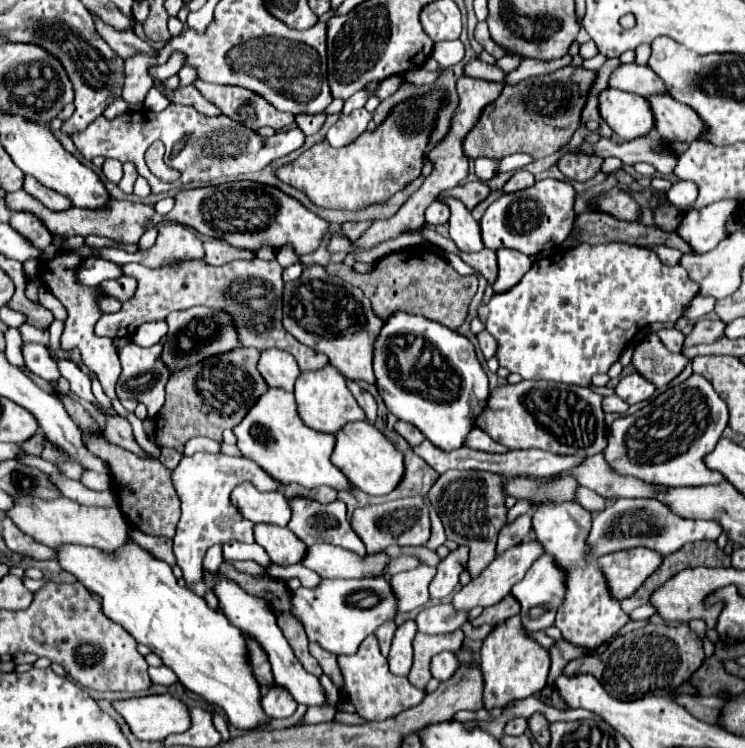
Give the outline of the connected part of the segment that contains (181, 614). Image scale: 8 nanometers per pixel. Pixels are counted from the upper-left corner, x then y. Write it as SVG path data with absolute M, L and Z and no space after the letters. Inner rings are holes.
M131 538L115 552L63 544L55 554L63 570L101 598L101 610L109 620L121 624L139 644L147 644L161 656L187 690L221 706L229 724L239 730L255 730L261 722L269 722L261 710L259 684L249 668L241 630L219 610L209 610L203 598L180 586L170 565L153 558Z

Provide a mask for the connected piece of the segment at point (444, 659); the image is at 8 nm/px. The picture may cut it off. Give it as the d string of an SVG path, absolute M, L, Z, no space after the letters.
M441 652L441 654L433 656L433 660L431 660L431 674L439 682L449 680L457 668L459 668L459 662L453 652Z

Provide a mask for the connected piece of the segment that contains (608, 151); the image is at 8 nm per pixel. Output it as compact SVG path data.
M635 138L631 142L615 142L615 140L599 140L595 144L583 142L581 146L577 146L573 152L577 154L597 154L601 158L607 156L615 156L619 158L623 164L637 164L637 162L647 162L651 166L655 166L655 170L659 174L671 174L677 158L667 150L663 140L651 140L651 138Z

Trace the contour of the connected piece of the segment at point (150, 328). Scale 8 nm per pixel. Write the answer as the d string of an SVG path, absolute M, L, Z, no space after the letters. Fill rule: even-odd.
M165 321L147 322L141 324L133 336L133 342L139 346L151 346L151 344L159 344L161 338L168 332L168 326Z

